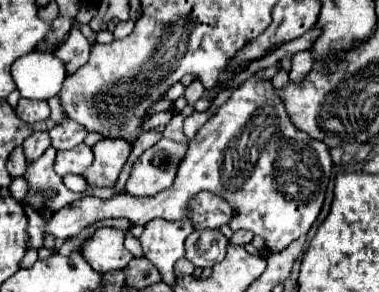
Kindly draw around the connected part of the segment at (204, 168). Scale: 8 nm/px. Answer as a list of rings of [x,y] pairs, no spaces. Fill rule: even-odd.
[[[250,77],[218,107],[196,133],[194,141],[190,141],[188,155],[180,163],[170,189],[154,197],[132,197],[130,193],[122,193],[112,199],[98,199],[94,195],[84,195],[54,213],[50,221],[44,221],[34,209],[28,209],[26,245],[28,249],[40,249],[46,235],[56,239],[74,237],[82,233],[84,227],[110,217],[128,217],[134,225],[146,225],[156,217],[170,221],[186,219],[190,197],[198,191],[212,191],[232,205],[234,217],[229,222],[232,231],[248,229],[254,235],[260,235],[272,253],[280,253],[294,239],[306,235],[320,215],[330,173],[332,161],[328,147],[290,123],[284,103],[276,97],[270,81]]]

